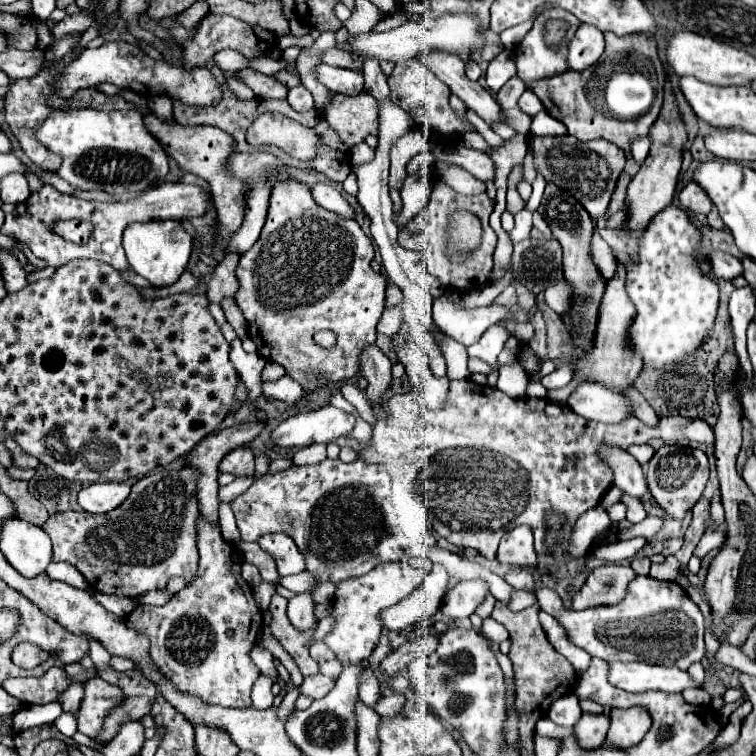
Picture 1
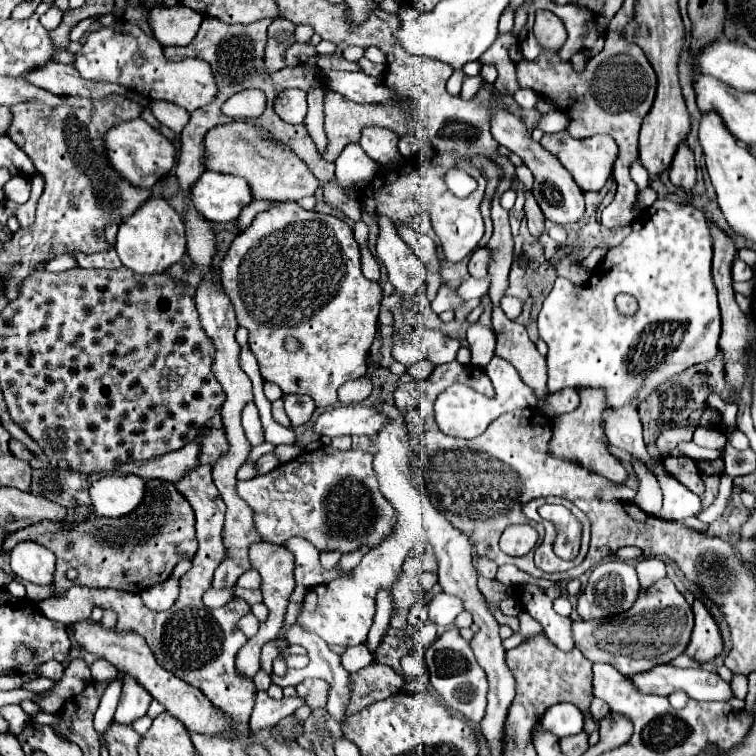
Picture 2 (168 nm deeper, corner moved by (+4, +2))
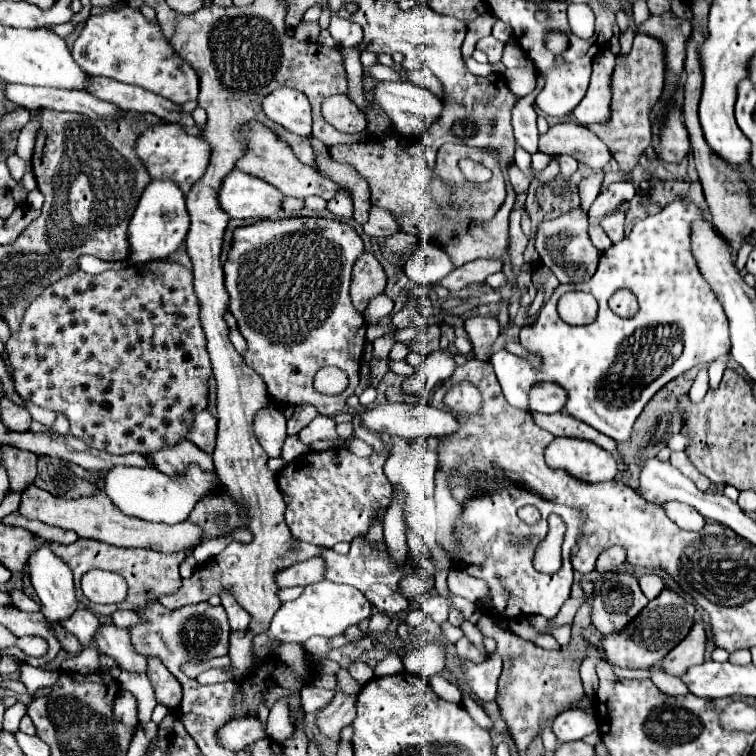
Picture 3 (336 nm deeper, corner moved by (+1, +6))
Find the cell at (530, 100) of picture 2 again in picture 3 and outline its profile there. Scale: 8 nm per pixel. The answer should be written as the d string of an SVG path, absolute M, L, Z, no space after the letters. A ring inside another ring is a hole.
M520 67L520 69L506 69L504 79L508 83L508 89L516 97L526 97L536 89L536 71L532 67Z

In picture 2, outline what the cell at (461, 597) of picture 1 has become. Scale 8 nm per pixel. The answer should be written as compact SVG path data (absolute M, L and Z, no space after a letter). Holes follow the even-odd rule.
M437 593L431 597L429 601L429 619L435 623L435 625L453 625L455 617L463 611L463 603L461 599L457 599L455 595L449 595L449 593Z

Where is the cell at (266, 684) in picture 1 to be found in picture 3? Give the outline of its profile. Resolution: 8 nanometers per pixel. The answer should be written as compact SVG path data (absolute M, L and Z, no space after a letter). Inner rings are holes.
M246 717L246 719L236 719L230 721L228 725L224 725L224 729L220 729L220 741L224 741L224 745L228 745L228 749L244 749L246 745L250 745L252 741L258 739L266 739L266 723L260 721L258 717Z

